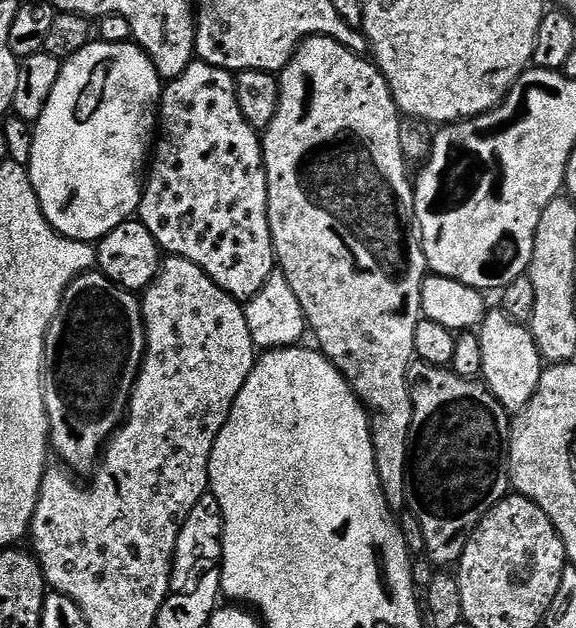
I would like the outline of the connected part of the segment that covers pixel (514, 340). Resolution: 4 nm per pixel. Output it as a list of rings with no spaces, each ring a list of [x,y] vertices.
[[[489,310],[479,325],[479,335],[483,346],[483,370],[480,379],[506,412],[522,412],[527,402],[531,402],[543,371],[543,361],[532,332],[526,325],[507,318],[505,312]]]

